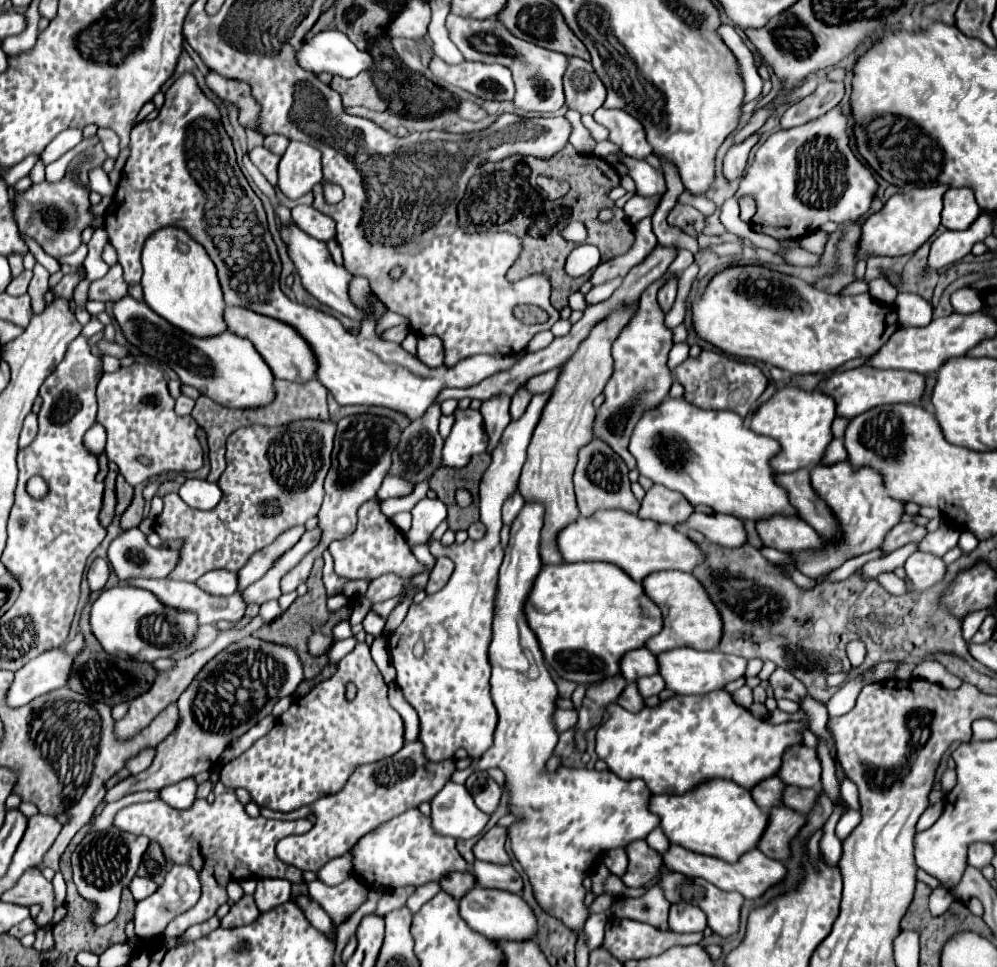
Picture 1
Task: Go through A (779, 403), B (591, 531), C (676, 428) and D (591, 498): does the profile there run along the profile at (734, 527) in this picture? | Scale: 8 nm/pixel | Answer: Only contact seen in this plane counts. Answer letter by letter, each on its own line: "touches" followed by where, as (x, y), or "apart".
A: apart
B: touches (677, 529)
C: touches (727, 513)
D: apart

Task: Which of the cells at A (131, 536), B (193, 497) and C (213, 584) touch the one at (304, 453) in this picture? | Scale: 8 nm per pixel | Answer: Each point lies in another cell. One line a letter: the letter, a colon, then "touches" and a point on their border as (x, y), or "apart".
A: touches (177, 564)
B: touches (201, 509)
C: touches (217, 569)

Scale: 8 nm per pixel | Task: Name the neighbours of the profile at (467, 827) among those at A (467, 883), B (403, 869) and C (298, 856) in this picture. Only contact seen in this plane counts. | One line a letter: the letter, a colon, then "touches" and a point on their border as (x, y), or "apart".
A: apart
B: touches (439, 834)
C: touches (439, 790)

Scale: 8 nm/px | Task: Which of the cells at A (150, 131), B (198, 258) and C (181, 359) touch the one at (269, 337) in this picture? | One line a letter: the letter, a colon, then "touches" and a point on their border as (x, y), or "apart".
A: touches (287, 325)
B: touches (222, 318)
C: touches (254, 348)

